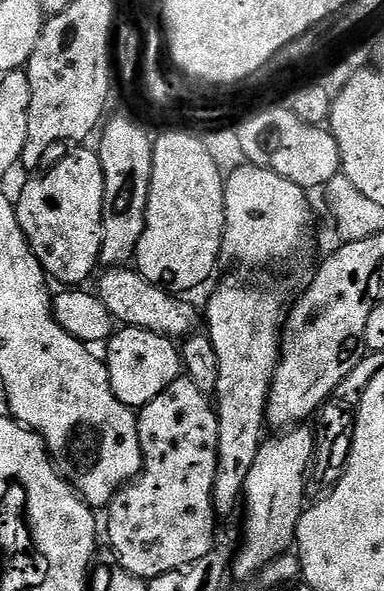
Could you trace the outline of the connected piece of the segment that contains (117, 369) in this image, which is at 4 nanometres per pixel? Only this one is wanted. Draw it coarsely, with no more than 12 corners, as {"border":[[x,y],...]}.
{"border":[[121,326],[104,343],[111,392],[145,406],[183,374],[178,343]]}

